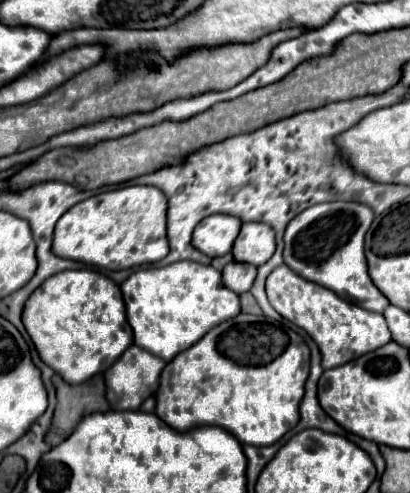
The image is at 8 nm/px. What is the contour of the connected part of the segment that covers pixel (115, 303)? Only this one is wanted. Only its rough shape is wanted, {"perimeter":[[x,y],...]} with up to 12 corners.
{"perimeter":[[64,270],[26,300],[42,362],[68,384],[132,344],[120,288]]}

